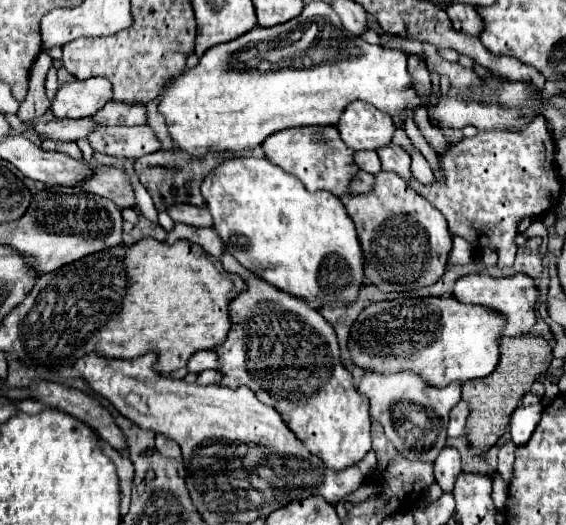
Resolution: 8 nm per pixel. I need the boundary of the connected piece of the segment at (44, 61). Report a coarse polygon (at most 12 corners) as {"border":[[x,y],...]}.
{"border":[[41,52],[29,74],[29,92],[17,112],[25,122],[41,120],[51,102],[45,76],[53,60]]}

